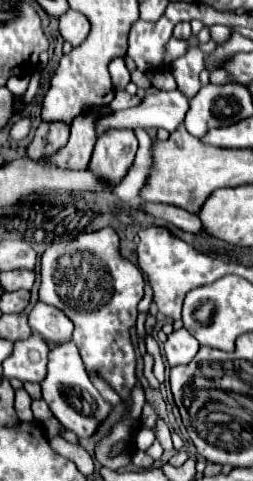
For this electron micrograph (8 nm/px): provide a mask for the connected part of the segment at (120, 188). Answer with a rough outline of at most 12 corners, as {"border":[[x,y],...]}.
{"border":[[136,130],[140,148],[134,166],[114,194],[128,204],[138,202],[152,170],[152,140]]}

